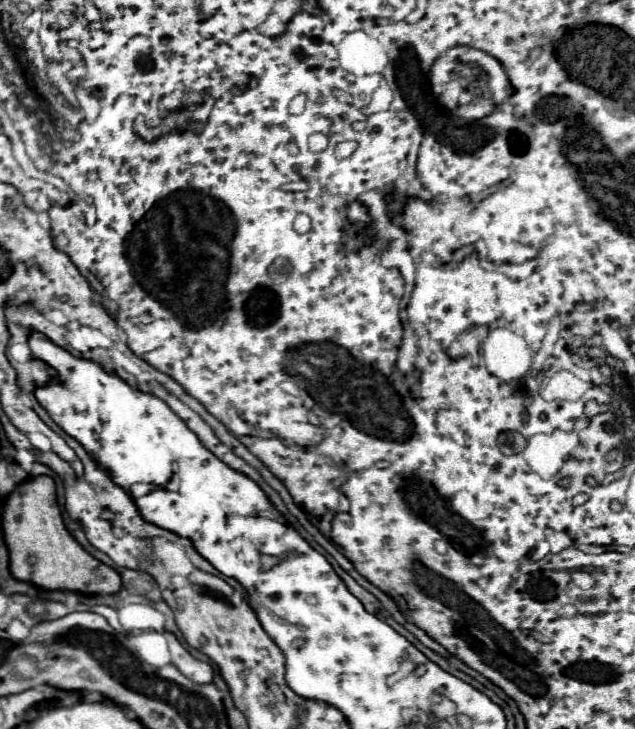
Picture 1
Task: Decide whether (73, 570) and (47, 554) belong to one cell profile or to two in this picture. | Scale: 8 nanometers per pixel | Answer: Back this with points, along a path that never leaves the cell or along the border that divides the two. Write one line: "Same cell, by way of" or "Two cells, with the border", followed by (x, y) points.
Same cell, by way of (62, 558)

